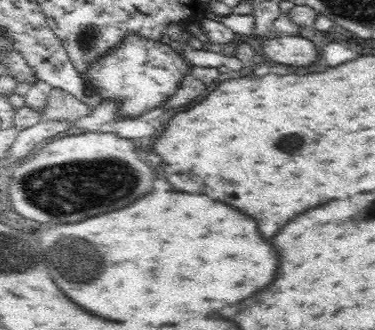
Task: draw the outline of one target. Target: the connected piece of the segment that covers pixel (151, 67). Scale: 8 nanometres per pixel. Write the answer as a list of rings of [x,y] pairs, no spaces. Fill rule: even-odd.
[[[131,33],[116,49],[89,65],[88,82],[104,101],[116,101],[115,117],[140,118],[146,112],[164,108],[164,102],[172,98],[184,76],[190,76],[193,64],[170,45],[161,41],[149,41]]]

